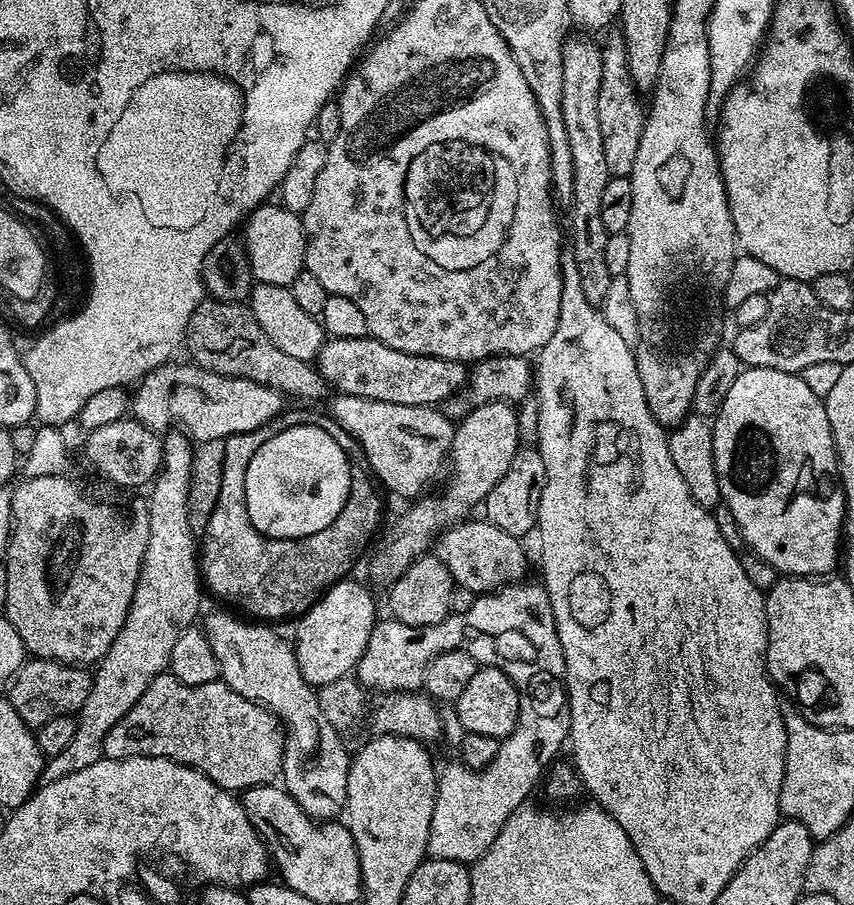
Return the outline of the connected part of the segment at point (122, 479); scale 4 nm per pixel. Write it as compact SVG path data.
M125 418L106 422L106 426L98 426L83 437L84 456L88 464L96 472L105 472L120 488L140 488L151 485L156 479L164 445L157 433L151 432L135 418Z

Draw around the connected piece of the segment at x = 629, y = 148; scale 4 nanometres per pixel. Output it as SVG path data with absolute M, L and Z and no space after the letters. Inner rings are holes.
M615 38L602 48L602 86L598 86L598 127L602 130L602 151L606 157L609 177L631 177L634 170L634 158L638 154L638 142L642 138L644 129L645 107L641 104L641 93L637 92L634 82L630 78L630 66L626 62L626 50L623 39Z

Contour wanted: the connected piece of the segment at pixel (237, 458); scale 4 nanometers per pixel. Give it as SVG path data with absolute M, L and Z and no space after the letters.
M292 406L283 414L275 416L270 422L258 426L258 430L250 430L242 434L227 436L224 441L226 454L222 457L222 491L218 493L218 506L214 506L214 514L210 514L210 522L206 522L206 530L198 544L198 568L202 573L203 583L216 596L229 600L241 608L241 613L260 622L276 622L287 616L299 618L315 606L317 600L338 581L345 579L336 568L336 576L332 576L332 560L336 560L336 552L328 548L328 556L324 556L324 544L316 540L316 534L303 536L301 540L275 540L263 536L250 522L250 514L246 510L246 466L250 466L250 458L262 447L262 442L270 442L274 434L282 430L290 430L290 426L299 424L320 424L322 418L316 412L303 412L303 407Z

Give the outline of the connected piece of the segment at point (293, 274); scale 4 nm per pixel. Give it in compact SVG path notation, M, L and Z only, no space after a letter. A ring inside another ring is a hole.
M265 202L248 213L243 228L242 243L248 252L253 277L259 283L286 288L294 282L294 278L298 278L300 272L305 271L304 221L297 213L286 210L279 202Z

